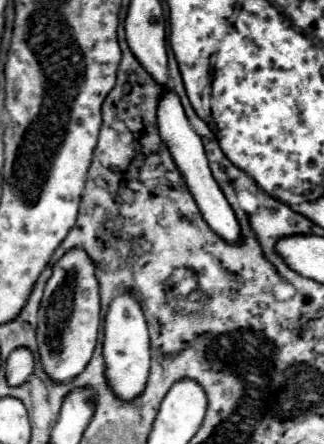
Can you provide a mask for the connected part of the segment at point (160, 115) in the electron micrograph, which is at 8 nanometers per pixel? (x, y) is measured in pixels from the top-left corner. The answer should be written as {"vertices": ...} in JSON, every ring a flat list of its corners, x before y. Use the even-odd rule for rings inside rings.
{"vertices":[[167,89,165,95,161,97,159,101,159,111,157,111,157,123,159,123,159,133,161,137,167,141,167,147,171,149,171,155,173,155,173,161,177,165,177,169,181,171,181,175,185,177,187,181,187,187,195,199,195,203,199,205,199,211,203,213,203,219,209,223,209,227,225,241,229,243,235,243,239,241,239,223,235,219,235,213,233,209,229,207,223,191,219,189,217,181,213,179,211,175,211,169,209,169,209,163,207,163,207,157,205,157,205,151,203,151,203,143,199,139,199,135,191,129,187,117,185,117,185,111,179,103,179,97,175,95,175,91]]}

